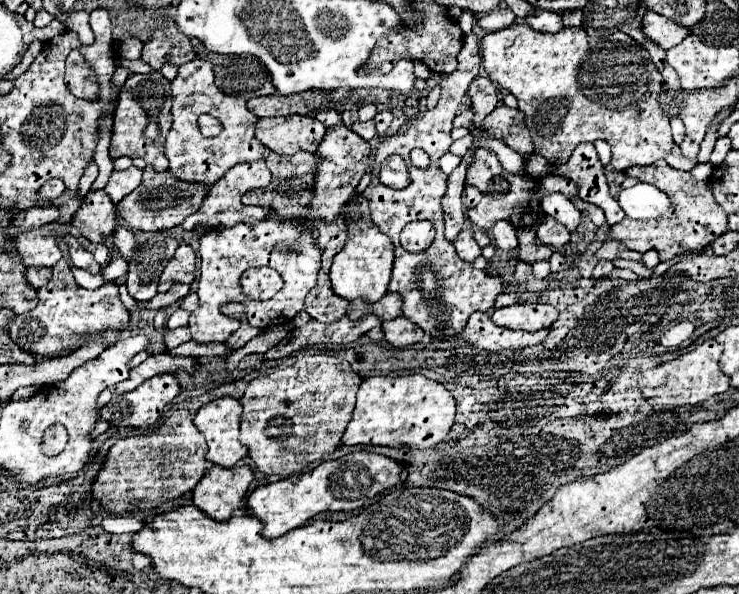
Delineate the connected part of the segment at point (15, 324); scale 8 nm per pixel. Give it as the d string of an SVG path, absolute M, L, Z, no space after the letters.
M61 259L53 267L51 281L37 289L37 297L37 307L31 313L17 315L9 325L11 339L19 345L19 349L33 355L55 357L67 349L75 349L75 345L81 345L107 329L123 331L129 325L129 311L119 299L119 287L115 283L105 283L95 291L79 287L73 279L67 259Z

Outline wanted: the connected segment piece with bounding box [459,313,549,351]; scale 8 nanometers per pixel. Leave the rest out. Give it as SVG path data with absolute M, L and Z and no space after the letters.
M471 313L471 319L467 321L467 327L463 327L459 337L469 345L475 345L477 349L501 351L501 349L521 349L537 345L547 337L547 333L549 329L541 329L535 333L503 329L497 327L485 313Z

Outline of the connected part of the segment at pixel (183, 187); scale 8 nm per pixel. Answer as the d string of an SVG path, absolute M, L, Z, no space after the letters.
M147 165L143 169L141 185L117 203L117 211L119 211L119 217L131 229L139 229L139 231L171 229L175 225L181 225L185 221L185 217L189 217L191 213L195 213L201 207L201 201L207 195L207 191L209 189L205 185L201 185L201 183L179 181L179 179L175 179L171 175L171 171L155 173L153 167Z

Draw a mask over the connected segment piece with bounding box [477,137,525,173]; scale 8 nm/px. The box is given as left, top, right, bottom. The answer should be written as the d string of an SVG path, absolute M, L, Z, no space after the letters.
M483 137L481 143L477 143L477 147L495 151L495 155L497 155L497 159L501 161L501 167L503 167L505 171L509 171L509 173L523 173L523 169L525 169L525 159L523 159L519 153L511 151L511 147L507 147L503 141L491 139L491 137Z

